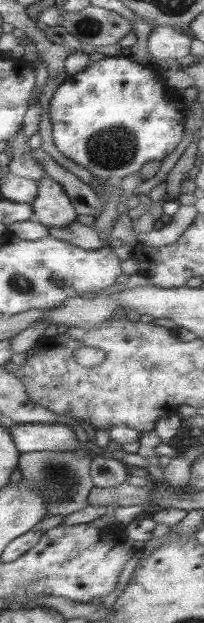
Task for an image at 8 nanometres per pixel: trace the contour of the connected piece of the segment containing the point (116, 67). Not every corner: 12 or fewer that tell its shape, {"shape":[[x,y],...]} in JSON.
{"shape":[[120,55],[50,102],[61,156],[118,185],[163,161],[185,114],[153,65]]}

